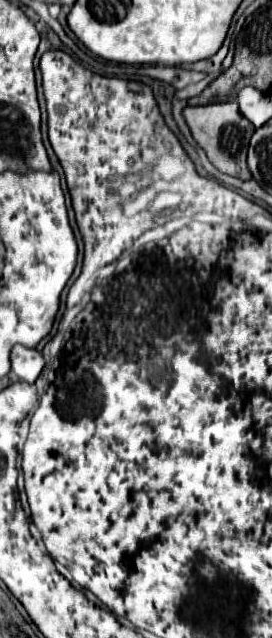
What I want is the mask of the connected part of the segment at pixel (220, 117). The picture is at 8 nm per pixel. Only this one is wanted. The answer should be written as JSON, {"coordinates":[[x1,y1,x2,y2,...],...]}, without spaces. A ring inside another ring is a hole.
{"coordinates":[[222,102,222,104,208,104,208,106,188,106,184,108,184,118,192,130,194,140,206,150,210,162,224,174,250,180,252,174,246,166,246,150,250,136,254,134,254,124,248,122,236,102]]}

